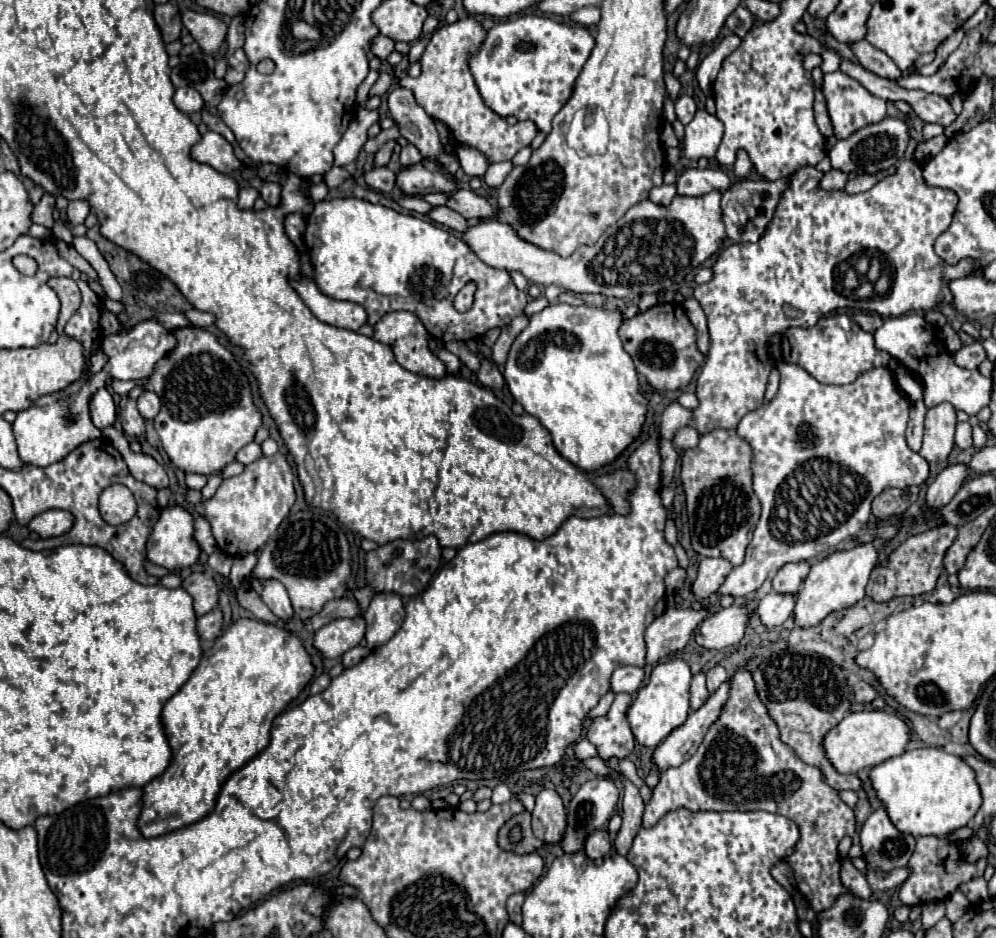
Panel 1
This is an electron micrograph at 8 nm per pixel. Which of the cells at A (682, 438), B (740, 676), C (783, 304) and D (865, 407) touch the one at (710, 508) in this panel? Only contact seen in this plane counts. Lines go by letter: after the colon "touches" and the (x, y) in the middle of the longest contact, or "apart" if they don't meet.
A: touches (693, 446)
B: apart
C: touches (718, 427)
D: touches (753, 493)

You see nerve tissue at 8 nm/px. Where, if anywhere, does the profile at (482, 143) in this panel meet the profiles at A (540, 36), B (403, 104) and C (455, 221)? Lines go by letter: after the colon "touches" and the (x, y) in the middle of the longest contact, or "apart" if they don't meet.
A: touches (475, 81)
B: touches (417, 101)
C: apart

